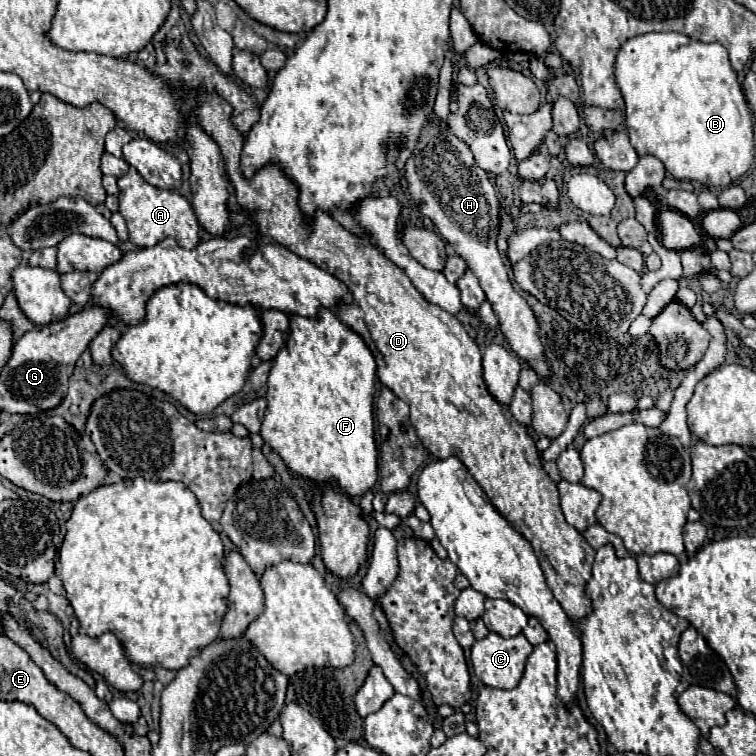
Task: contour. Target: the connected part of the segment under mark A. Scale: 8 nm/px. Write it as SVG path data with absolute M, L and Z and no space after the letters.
M131 168L125 176L119 178L119 212L127 222L129 240L137 248L149 248L157 242L173 236L179 246L193 250L199 244L199 222L191 204L177 192L159 190L143 180L143 176Z

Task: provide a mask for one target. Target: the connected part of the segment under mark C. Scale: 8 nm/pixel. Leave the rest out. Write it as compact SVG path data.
M489 632L485 638L475 640L471 646L471 664L475 676L493 688L515 688L523 676L525 660L533 646L523 634L513 638L503 638Z

